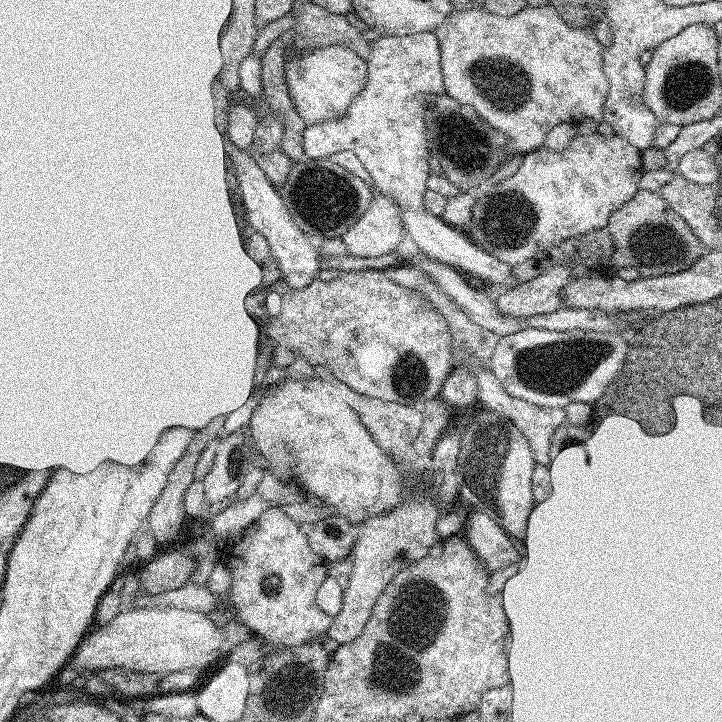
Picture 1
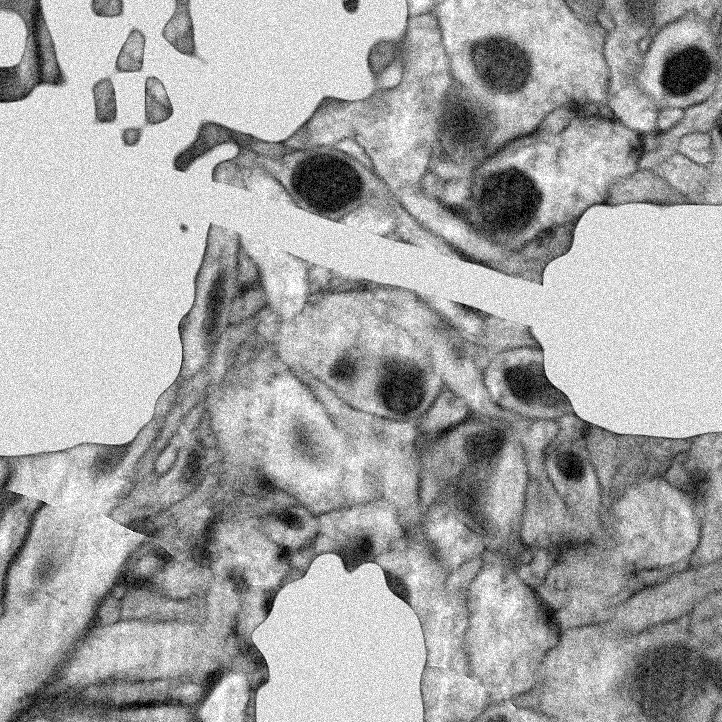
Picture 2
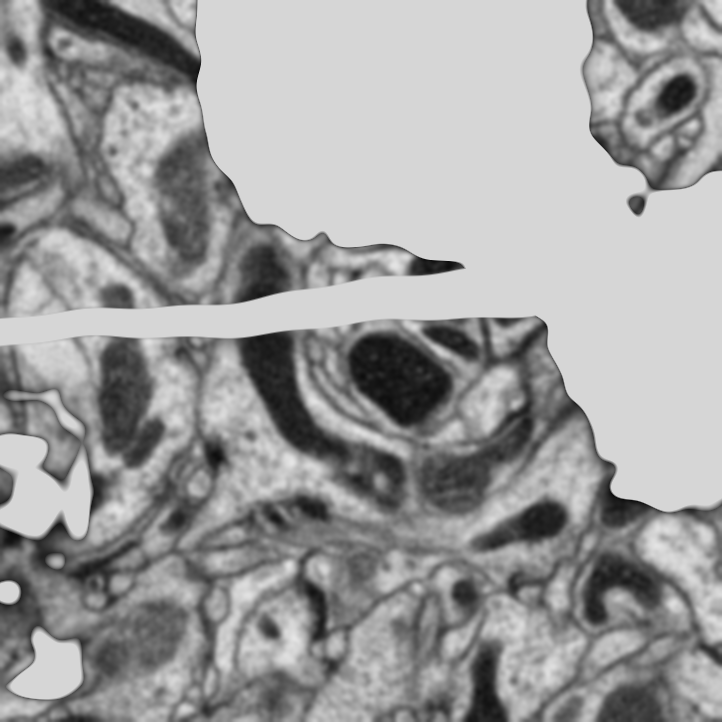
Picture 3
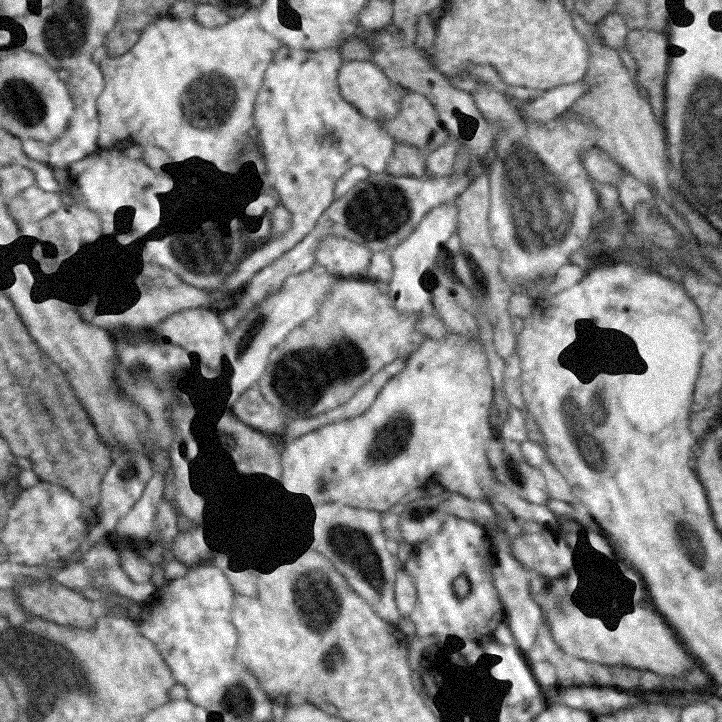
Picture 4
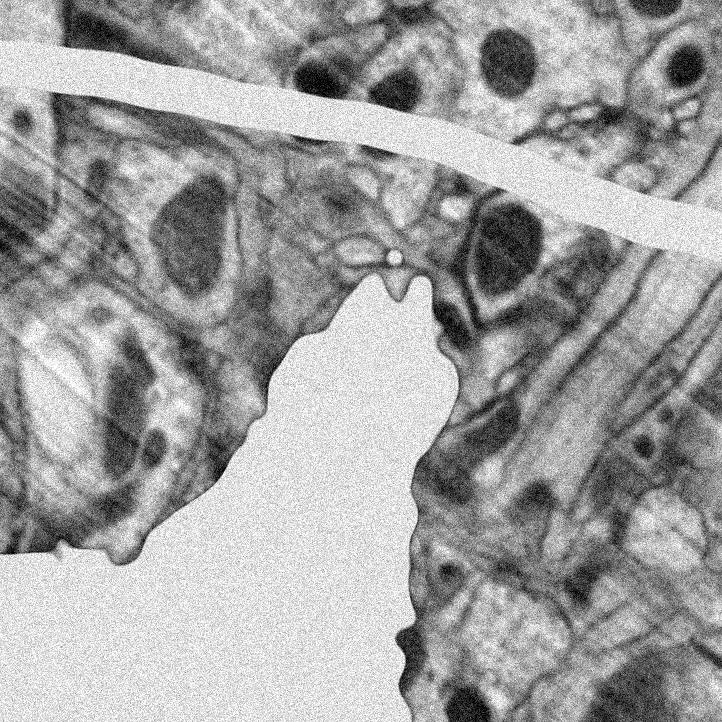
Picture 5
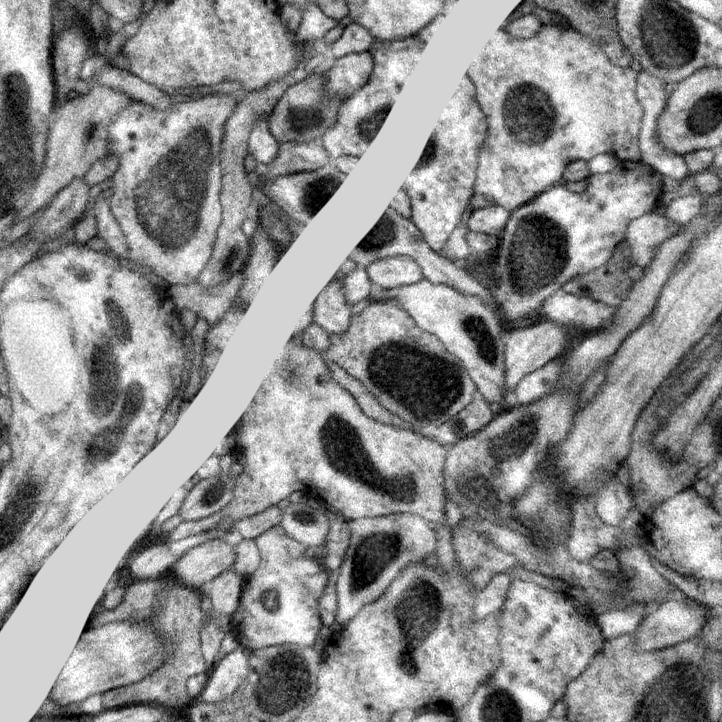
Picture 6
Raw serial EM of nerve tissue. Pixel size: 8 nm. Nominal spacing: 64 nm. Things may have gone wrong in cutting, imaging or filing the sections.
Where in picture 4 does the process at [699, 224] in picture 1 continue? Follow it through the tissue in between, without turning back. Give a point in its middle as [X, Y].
[31, 205]

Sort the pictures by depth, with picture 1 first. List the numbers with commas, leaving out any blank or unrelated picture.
1, 2, 4, 6, 5, 3

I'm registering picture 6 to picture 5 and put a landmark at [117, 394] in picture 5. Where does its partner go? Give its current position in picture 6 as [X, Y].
[96, 346]

